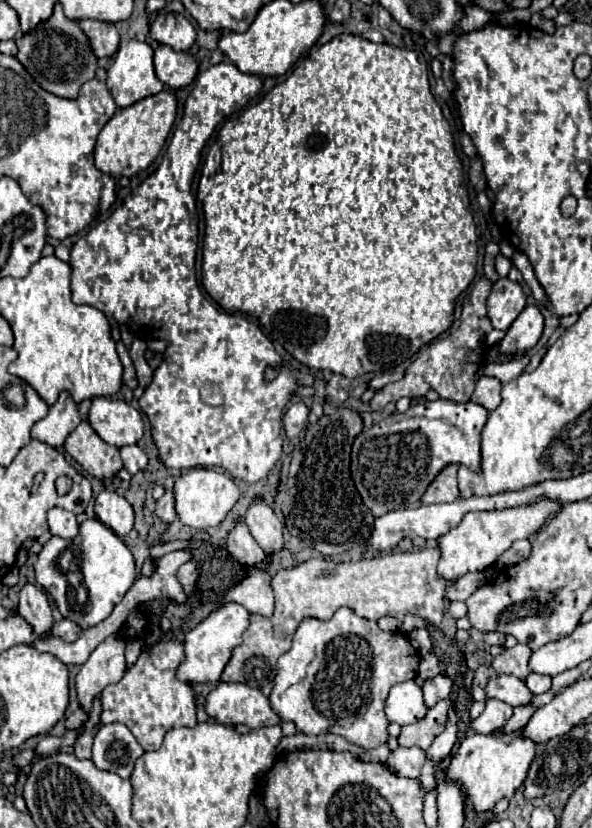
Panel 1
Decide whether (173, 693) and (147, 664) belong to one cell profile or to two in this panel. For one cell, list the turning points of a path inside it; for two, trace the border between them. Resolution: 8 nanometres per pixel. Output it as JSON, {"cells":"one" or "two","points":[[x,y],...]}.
{"cells":"one","points":[[159,681]]}

